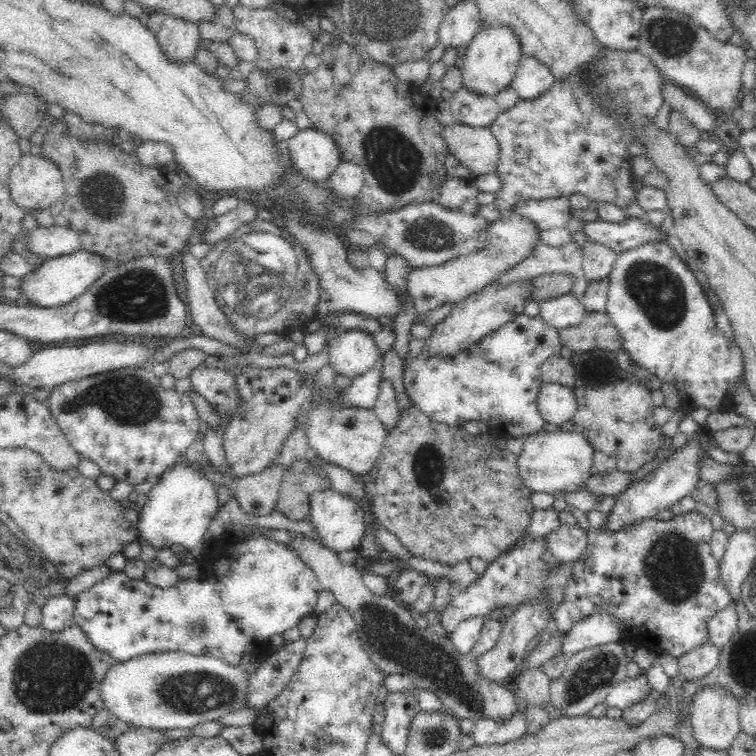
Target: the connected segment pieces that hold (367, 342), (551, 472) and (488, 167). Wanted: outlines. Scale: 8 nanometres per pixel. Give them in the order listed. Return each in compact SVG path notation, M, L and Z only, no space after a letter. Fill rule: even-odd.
M347 330L330 342L330 363L334 371L350 379L368 372L380 360L380 351L372 333Z
M553 432L530 434L524 438L522 452L518 454L516 467L524 487L534 492L574 492L590 478L590 468L594 459L594 450L588 440L577 433Z
M454 123L442 127L441 135L449 152L460 164L469 168L472 176L496 172L500 162L500 145L490 126L474 128Z

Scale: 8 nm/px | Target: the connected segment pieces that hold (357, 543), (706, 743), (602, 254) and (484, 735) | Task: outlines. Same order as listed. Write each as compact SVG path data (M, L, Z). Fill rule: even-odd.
M336 489L316 492L310 496L308 518L318 531L320 544L334 552L354 551L362 545L367 526L365 514L361 504Z
M704 686L694 693L689 702L689 722L700 746L725 751L742 731L739 723L739 702L727 688Z
M601 242L583 245L583 271L588 281L597 281L610 274L618 253Z
M517 713L512 718L496 720L480 718L475 721L473 737L476 745L503 745L526 735L527 722Z

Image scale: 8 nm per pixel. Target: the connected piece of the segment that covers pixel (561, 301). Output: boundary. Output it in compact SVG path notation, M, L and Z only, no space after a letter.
M570 293L539 302L539 317L558 331L580 322L584 313L581 300Z

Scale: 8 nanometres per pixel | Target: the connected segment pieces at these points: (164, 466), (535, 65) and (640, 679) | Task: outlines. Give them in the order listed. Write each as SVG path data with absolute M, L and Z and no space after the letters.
M140 367L140 368L123 368L118 370L107 370L106 372L100 374L92 374L90 379L87 381L84 379L74 379L61 385L56 385L54 388L50 389L50 398L46 402L52 417L56 420L60 431L64 434L64 437L68 440L70 447L79 454L80 459L90 460L98 465L100 469L100 475L110 476L114 481L128 482L132 486L136 484L142 484L142 482L147 482L148 480L157 479L162 475L168 468L172 468L172 464L175 464L177 460L184 456L187 452L187 448L195 440L196 435L199 432L199 421L198 410L192 404L187 393L180 393L176 389L166 389L162 386L160 377L151 371L150 367Z
M523 54L511 87L518 93L520 99L531 99L548 90L554 81L552 70L549 70L542 60L536 56Z
M632 673L627 680L624 680L621 684L616 684L608 692L605 703L607 706L615 706L623 711L629 706L644 702L654 692L645 675Z

